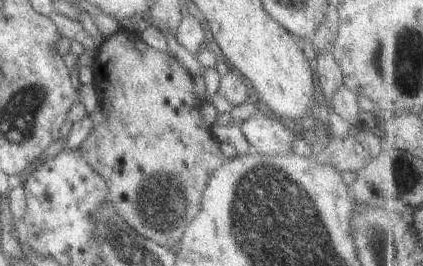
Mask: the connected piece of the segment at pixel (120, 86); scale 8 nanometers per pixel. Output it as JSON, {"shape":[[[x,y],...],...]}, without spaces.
{"shape":[[[120,27],[114,34],[104,37],[97,47],[93,63],[90,65],[94,79],[92,85],[95,89],[97,106],[101,109],[103,119],[95,127],[92,127],[92,130],[77,148],[78,152],[89,164],[89,167],[104,179],[108,193],[107,199],[112,204],[115,213],[141,237],[166,248],[173,247],[180,240],[187,224],[197,213],[201,194],[211,172],[227,161],[219,150],[220,143],[213,138],[209,130],[210,126],[202,120],[204,113],[199,111],[202,103],[193,94],[193,76],[182,65],[179,65],[179,62],[171,57],[171,54],[150,48],[141,40],[139,33],[129,31],[123,27]]]}

